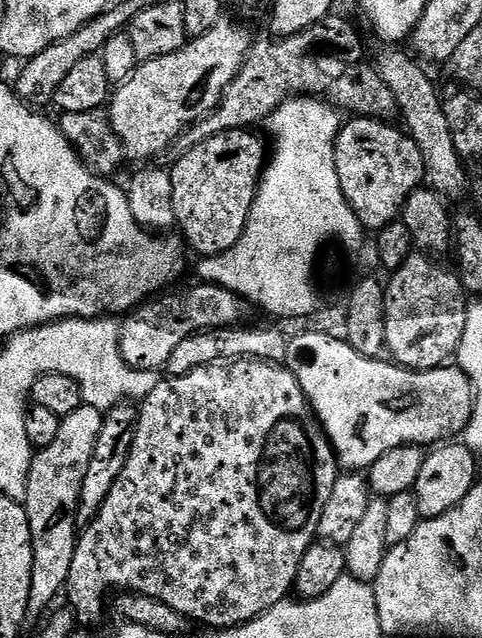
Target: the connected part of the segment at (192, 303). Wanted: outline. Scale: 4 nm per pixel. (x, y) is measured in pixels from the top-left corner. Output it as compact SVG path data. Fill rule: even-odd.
M205 281L195 282L195 287L183 291L167 290L144 303L139 303L125 316L122 323L122 353L129 365L136 370L165 368L168 357L172 357L180 341L199 335L201 331L212 331L241 324L244 299L235 291Z

